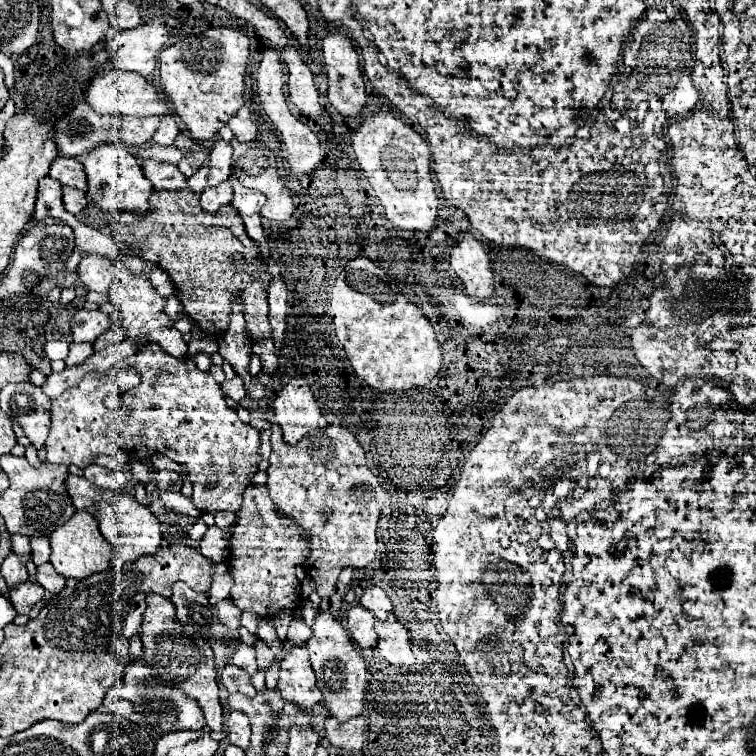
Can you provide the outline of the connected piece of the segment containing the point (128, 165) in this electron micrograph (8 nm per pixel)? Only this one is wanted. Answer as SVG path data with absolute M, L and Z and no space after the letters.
M121 142L101 144L83 158L87 174L87 194L97 210L105 212L131 212L135 216L145 216L149 212L149 196L153 192L151 182L145 178L139 160L125 150Z

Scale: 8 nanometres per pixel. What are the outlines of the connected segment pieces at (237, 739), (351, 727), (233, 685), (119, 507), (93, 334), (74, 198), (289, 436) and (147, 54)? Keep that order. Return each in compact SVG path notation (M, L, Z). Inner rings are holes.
M231 710L229 720L227 720L227 740L243 750L249 748L249 736L251 736L251 724L249 724L249 716L245 712L239 710Z
M329 718L325 722L325 730L327 730L327 738L333 746L337 748L343 748L347 752L359 752L363 750L361 746L361 738L359 738L359 728L365 728L365 720L349 720L345 724Z
M227 664L227 666L223 668L221 680L223 680L223 684L225 684L225 688L227 688L229 692L243 692L245 696L255 696L255 694L257 694L255 686L251 684L249 672L243 670L241 666Z
M119 494L115 502L99 502L97 504L97 522L103 536L109 540L113 554L111 554L111 566L125 566L127 562L135 562L143 554L153 554L161 546L161 530L159 520L155 514L135 500L131 494Z
M77 310L71 322L73 342L95 342L99 334L103 334L111 326L111 318L101 310Z
M63 186L63 204L65 204L67 212L77 214L79 210L83 210L87 206L87 194L83 190Z
M293 378L273 402L275 422L283 430L287 444L297 444L309 430L319 426L321 408L311 392L309 384L301 378Z
M161 22L141 24L119 32L107 42L107 50L119 70L139 72L143 78L153 78L159 54L157 50L169 40L169 32ZM119 44L119 48L117 48Z

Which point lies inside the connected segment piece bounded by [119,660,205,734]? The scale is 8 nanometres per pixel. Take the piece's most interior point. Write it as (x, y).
(169, 710)

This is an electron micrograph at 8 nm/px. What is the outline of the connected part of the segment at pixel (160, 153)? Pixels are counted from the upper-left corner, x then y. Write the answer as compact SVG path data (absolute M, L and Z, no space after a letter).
M151 144L143 150L139 150L137 158L153 158L157 162L171 162L171 164L177 164L185 154L181 150L177 150L175 146L157 146L157 144Z

